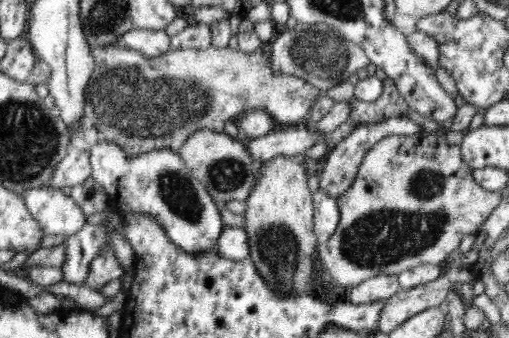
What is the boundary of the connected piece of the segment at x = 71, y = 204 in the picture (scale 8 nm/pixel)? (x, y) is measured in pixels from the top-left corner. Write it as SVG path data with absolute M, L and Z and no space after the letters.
M47 186L25 189L21 194L32 217L45 234L63 235L64 239L80 232L86 217L80 207L62 189Z

